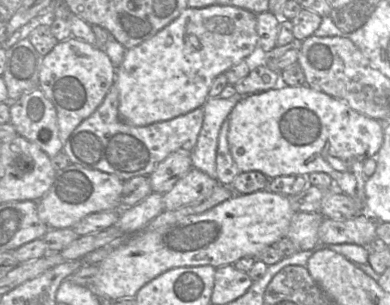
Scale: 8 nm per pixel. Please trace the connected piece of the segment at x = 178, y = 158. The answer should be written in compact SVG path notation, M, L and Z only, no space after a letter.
M180 149L169 154L149 174L153 192L165 194L193 168L191 151Z

